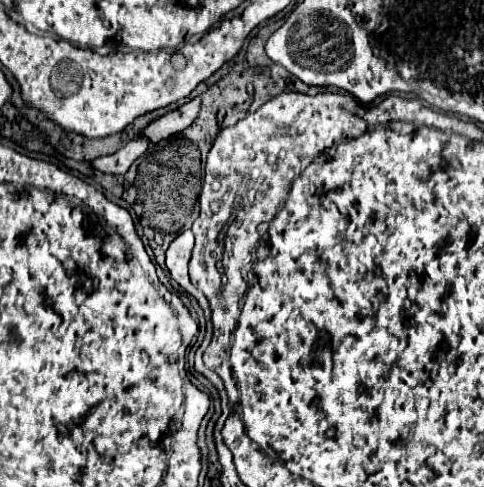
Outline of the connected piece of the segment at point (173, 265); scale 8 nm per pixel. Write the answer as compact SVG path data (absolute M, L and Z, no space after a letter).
M184 230L176 236L176 240L166 250L166 268L170 270L172 280L176 280L190 296L194 296L196 288L188 278L188 260L194 246L194 234L192 230Z

